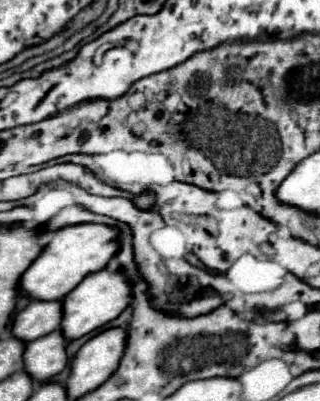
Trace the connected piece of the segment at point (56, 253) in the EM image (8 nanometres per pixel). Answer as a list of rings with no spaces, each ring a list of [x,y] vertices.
[[[77,224],[41,236],[43,252],[19,278],[19,292],[33,300],[63,300],[87,274],[103,270],[117,252],[117,232],[103,224]]]

